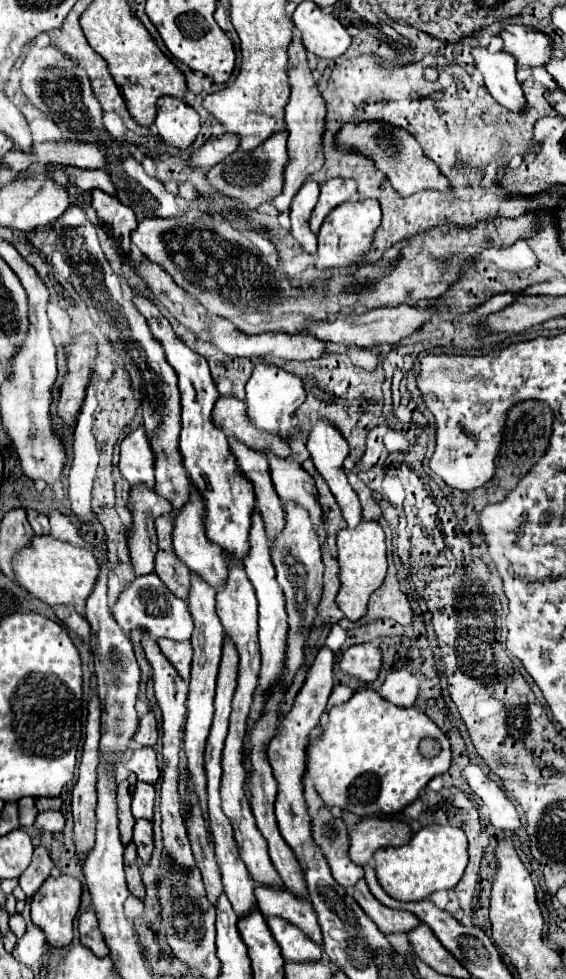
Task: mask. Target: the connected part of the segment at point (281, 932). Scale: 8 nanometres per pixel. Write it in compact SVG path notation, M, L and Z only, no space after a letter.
M267 917L267 925L281 947L281 955L285 961L319 961L323 955L321 945L309 941L309 937L299 929L293 927L289 921L281 917Z

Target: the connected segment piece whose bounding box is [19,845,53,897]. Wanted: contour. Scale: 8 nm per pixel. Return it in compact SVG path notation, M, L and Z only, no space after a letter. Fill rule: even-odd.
M43 845L35 847L31 865L19 877L19 887L23 889L23 893L31 897L39 889L39 885L51 875L51 869L53 869L53 861L49 857L49 851Z

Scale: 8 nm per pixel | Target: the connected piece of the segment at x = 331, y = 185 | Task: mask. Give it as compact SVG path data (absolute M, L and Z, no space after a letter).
M329 179L321 185L319 201L311 213L311 231L317 233L323 219L341 203L349 201L357 193L357 183L353 179Z

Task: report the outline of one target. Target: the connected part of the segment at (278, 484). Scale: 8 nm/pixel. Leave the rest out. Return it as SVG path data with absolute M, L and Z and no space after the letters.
M269 457L269 469L271 469L271 479L273 479L279 499L283 503L295 503L303 507L309 513L313 531L317 531L323 513L317 501L313 477L305 473L299 463L279 459L279 457Z

